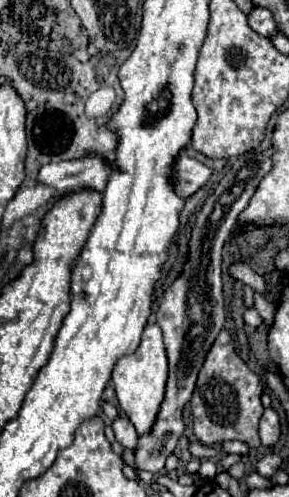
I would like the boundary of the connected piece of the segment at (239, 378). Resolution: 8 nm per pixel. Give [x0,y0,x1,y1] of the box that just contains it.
[191,331,263,447]

